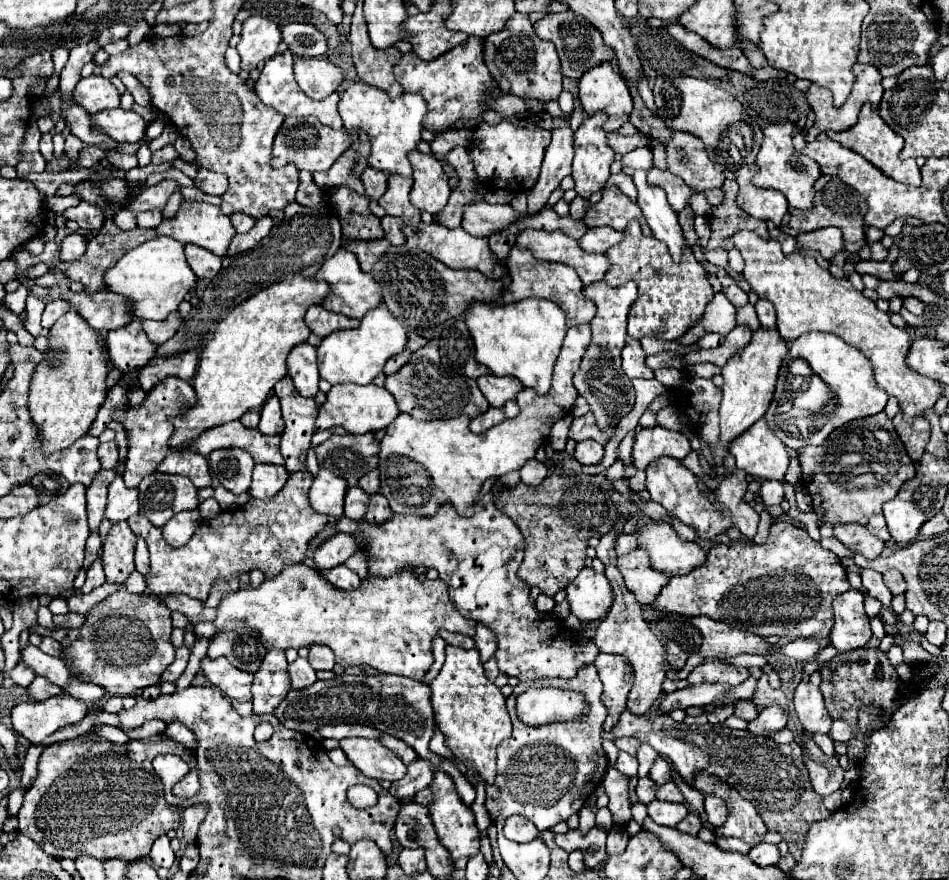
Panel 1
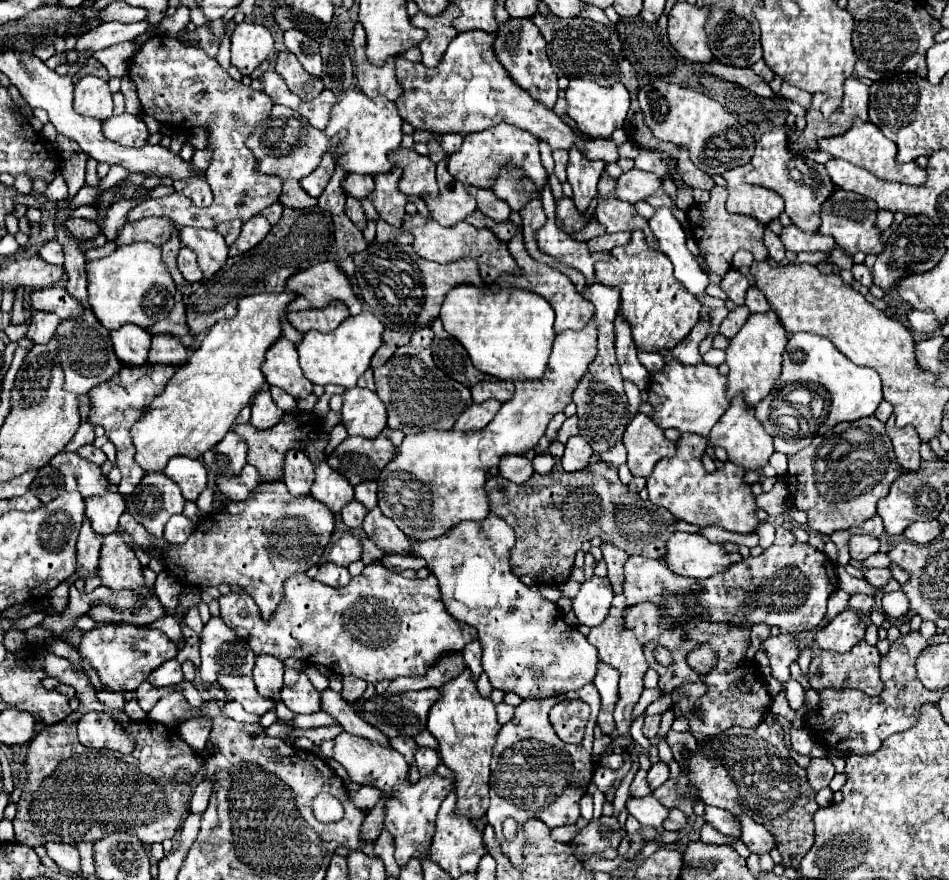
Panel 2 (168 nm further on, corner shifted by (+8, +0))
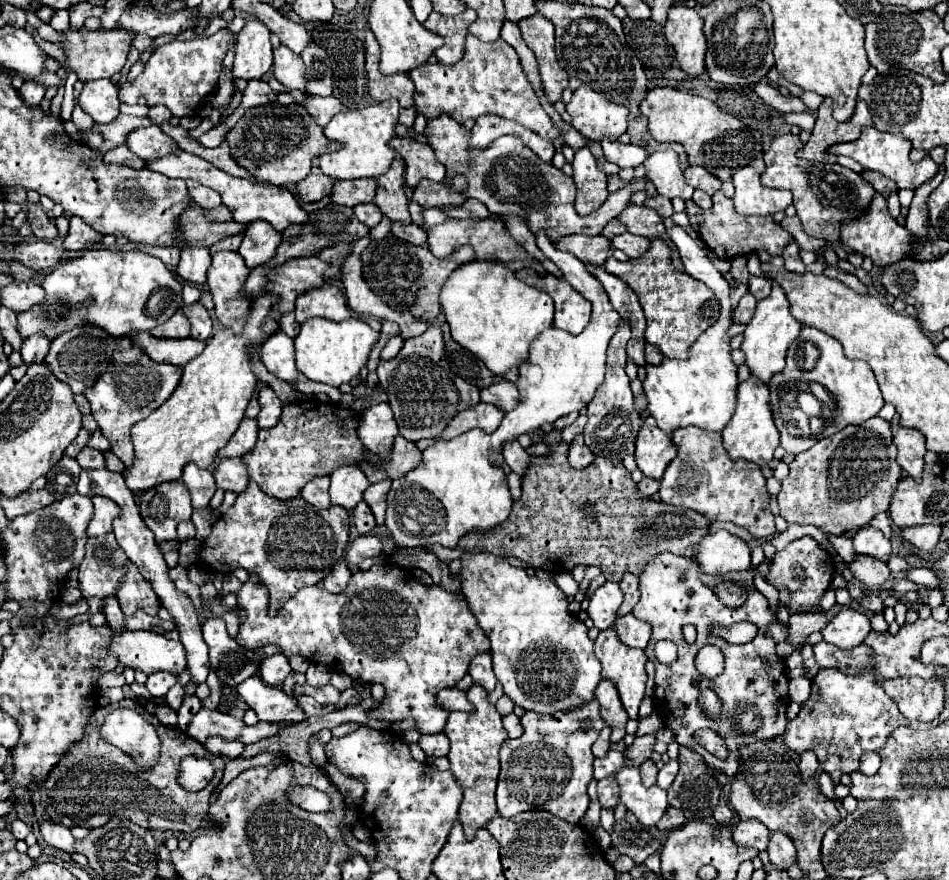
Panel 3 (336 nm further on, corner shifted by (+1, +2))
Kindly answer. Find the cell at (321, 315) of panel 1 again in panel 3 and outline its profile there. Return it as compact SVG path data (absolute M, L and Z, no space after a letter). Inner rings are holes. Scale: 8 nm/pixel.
M327 283L319 289L311 289L303 295L299 295L297 303L295 303L295 315L297 315L299 323L303 323L311 317L343 321L343 319L351 319L353 311L347 305L347 299L341 293L341 289Z

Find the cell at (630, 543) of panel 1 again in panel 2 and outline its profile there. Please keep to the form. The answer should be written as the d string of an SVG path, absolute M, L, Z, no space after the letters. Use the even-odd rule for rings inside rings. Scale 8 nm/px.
M602 543L600 549L602 549L604 561L606 561L606 565L608 565L608 579L610 579L612 587L614 587L614 593L622 593L624 563L626 563L628 555L626 555L622 549L618 549L618 547L610 545L610 543Z

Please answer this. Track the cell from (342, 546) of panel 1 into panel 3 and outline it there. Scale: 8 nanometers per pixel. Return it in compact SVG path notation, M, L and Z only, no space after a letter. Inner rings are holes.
M359 535L347 545L345 561L351 565L359 565L367 557L377 557L381 553L381 541L375 535Z

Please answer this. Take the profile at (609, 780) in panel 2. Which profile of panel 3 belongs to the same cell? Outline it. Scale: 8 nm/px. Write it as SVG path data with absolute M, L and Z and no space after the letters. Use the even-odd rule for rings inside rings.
M623 767L617 773L617 783L619 783L619 801L635 813L635 817L643 825L657 825L661 817L665 815L669 803L667 803L667 793L659 789L657 785L653 787L643 787L641 777L637 775L639 767Z

